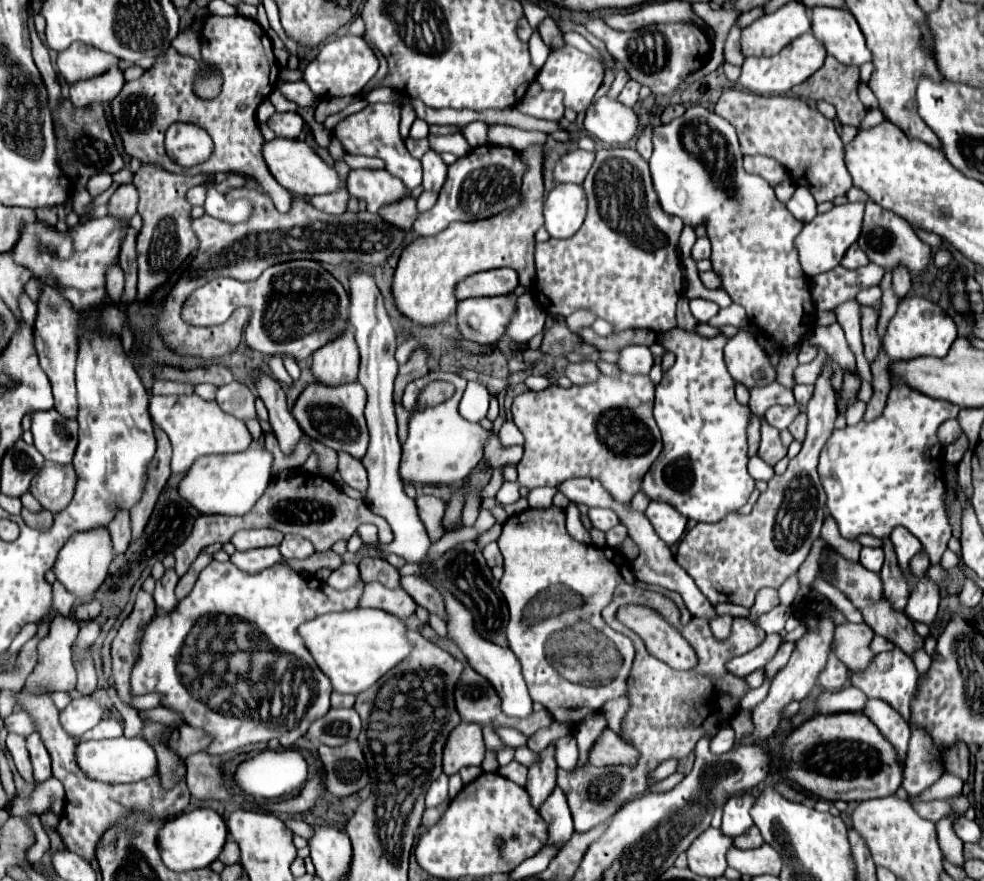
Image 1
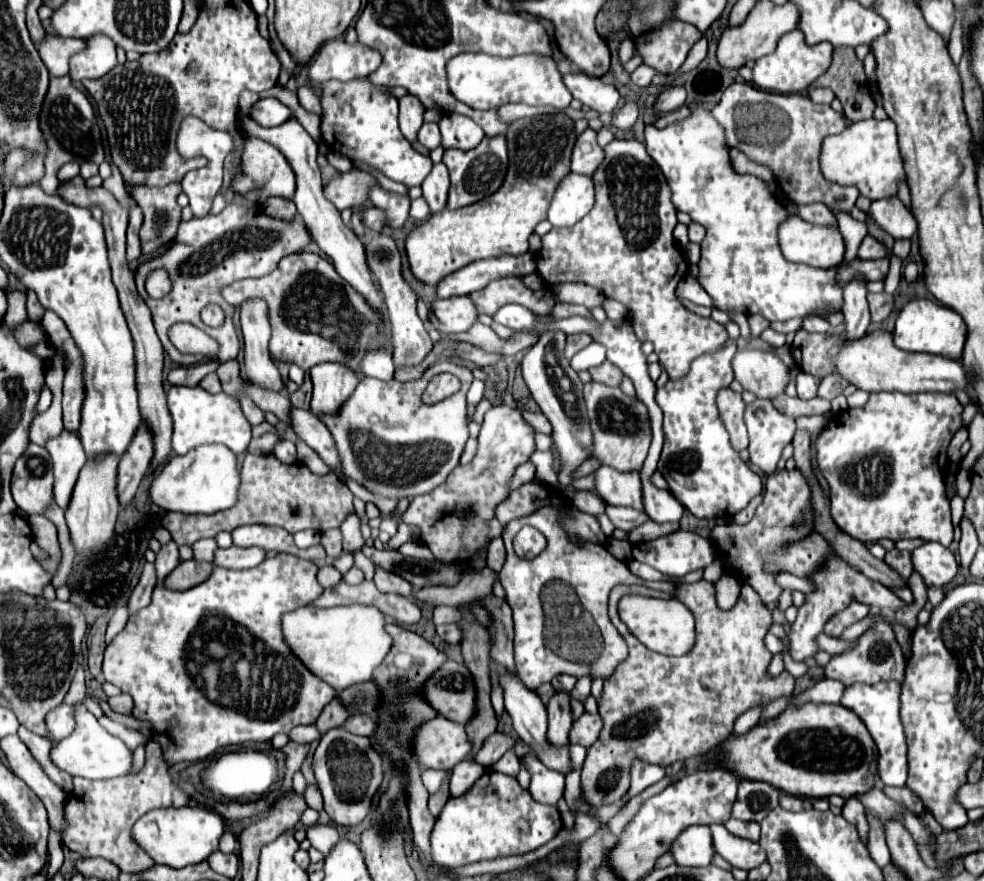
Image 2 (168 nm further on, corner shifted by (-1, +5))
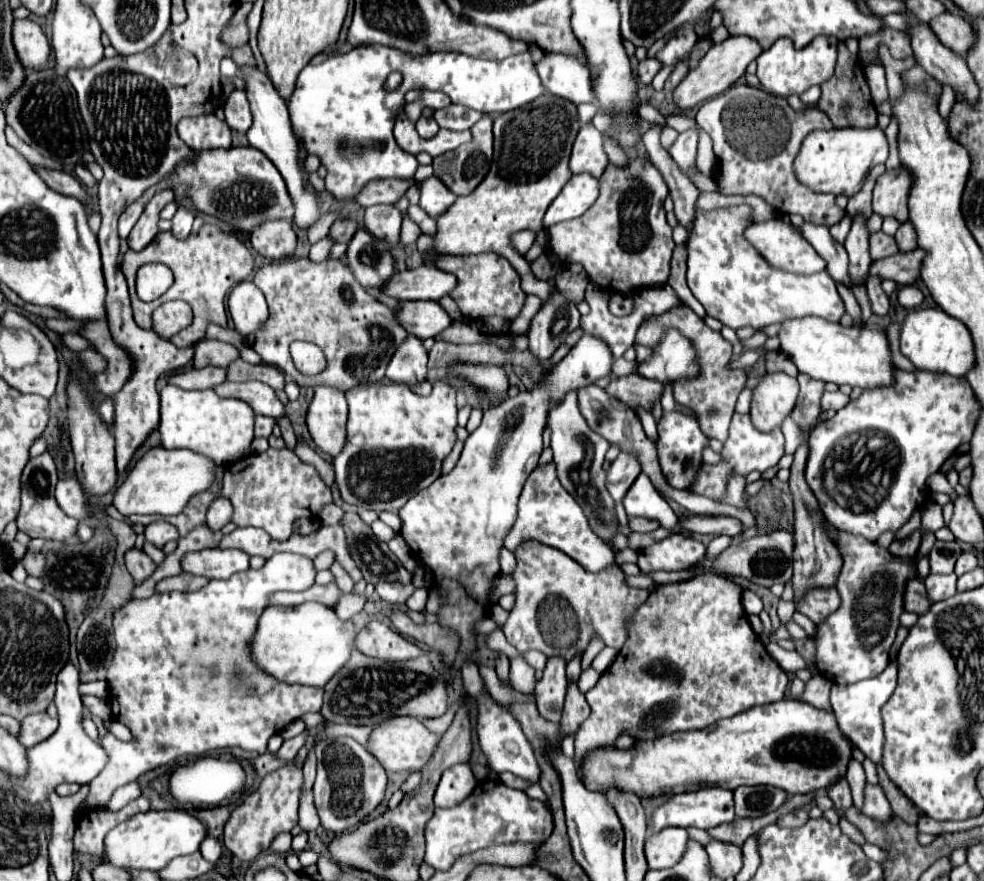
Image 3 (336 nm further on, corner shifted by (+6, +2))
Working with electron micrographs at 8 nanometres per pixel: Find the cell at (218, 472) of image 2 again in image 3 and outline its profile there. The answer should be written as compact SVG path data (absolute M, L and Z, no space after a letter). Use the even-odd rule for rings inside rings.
M152 449L148 451L138 463L136 467L128 473L128 479L118 487L116 495L114 495L114 507L122 513L122 515L180 515L184 511L184 507L188 507L190 499L208 491L212 487L212 483L216 481L216 463L210 457L204 457L200 453L192 453L190 449Z

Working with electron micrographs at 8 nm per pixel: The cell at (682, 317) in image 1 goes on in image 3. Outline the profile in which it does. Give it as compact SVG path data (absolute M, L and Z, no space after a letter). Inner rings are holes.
M678 245L674 249L674 255L672 255L672 271L670 271L670 279L668 279L668 285L672 285L672 289L678 293L678 297L682 299L682 303L686 307L690 307L698 317L706 317L706 311L704 307L700 305L700 301L696 301L696 297L690 293L688 285L686 285L686 247L684 245Z

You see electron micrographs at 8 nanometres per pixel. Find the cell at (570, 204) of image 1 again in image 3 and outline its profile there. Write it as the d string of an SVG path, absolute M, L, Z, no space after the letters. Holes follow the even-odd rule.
M572 175L570 181L564 185L560 195L552 201L544 215L544 227L556 225L560 221L570 221L586 213L586 209L598 197L598 179L592 175Z

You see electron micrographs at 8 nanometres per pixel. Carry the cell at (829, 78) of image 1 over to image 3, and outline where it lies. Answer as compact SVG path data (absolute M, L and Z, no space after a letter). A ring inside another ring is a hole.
M838 43L838 61L834 75L824 81L820 97L820 109L830 115L836 127L874 127L876 125L876 109L870 99L870 91L864 79L864 65L860 65L858 57L854 57L844 43Z

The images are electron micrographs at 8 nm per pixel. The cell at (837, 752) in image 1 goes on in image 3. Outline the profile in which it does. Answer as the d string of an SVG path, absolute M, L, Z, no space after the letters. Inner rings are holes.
M782 699L748 709L702 731L682 731L656 741L634 743L628 751L616 747L598 749L586 757L582 779L592 791L604 793L614 785L642 799L712 785L730 791L742 785L772 785L796 795L828 789L844 779L850 759L852 743L840 733L832 711L816 709L804 701Z

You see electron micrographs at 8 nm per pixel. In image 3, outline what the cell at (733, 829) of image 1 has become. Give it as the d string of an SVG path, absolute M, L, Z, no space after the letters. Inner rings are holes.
M740 787L734 791L736 817L760 817L776 811L786 799L786 791L774 787Z

